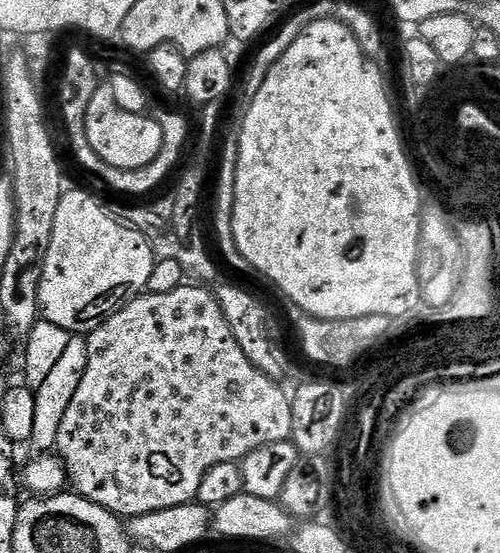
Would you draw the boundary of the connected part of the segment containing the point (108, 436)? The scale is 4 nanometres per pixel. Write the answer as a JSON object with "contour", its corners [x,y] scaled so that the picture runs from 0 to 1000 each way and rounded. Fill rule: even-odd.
{"contour":[[[368,514],[346,528],[278,533],[250,557],[218,571],[180,604],[172,606],[176,622],[176,656],[162,694],[138,729],[138,738],[124,754],[122,774],[116,776],[108,819],[126,835],[134,850],[140,884],[170,904],[236,929],[240,939],[260,940],[274,933],[290,933],[290,926],[322,926],[322,919],[346,919],[372,908],[390,906],[394,882],[402,882],[402,868],[410,868],[410,854],[434,839],[484,835],[506,810],[522,810],[530,803],[554,803],[580,794],[586,774],[582,725],[576,707],[570,709],[560,693],[544,689],[490,646],[482,637],[474,613],[466,608],[466,593],[458,593],[458,579],[450,579],[450,564],[442,564],[442,550],[428,530],[406,514]]]}

